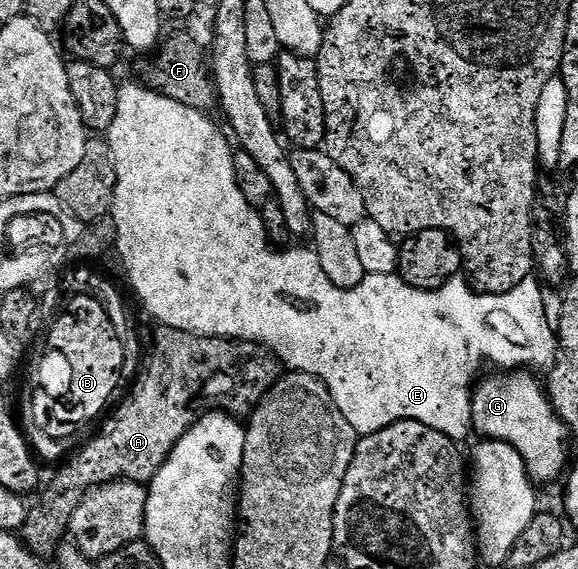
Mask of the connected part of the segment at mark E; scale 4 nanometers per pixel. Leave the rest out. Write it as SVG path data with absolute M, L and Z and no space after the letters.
M122 83L118 87L119 110L115 110L115 122L111 122L107 133L117 171L117 185L111 217L117 227L115 252L121 255L121 260L125 263L125 272L129 275L130 286L137 291L142 306L157 319L158 325L166 324L179 330L198 332L200 336L226 336L228 340L246 340L261 344L268 348L286 369L306 372L320 378L328 386L335 406L339 406L339 414L343 414L343 418L351 422L358 437L375 434L400 420L414 420L423 422L423 426L431 426L431 430L439 430L447 434L447 438L464 442L468 436L471 436L473 427L475 384L473 376L482 375L481 367L484 366L485 360L489 364L494 364L497 367L494 369L497 370L538 370L537 368L548 370L552 368L553 360L557 357L557 338L554 325L551 323L551 316L549 320L548 314L545 313L545 296L541 293L540 286L536 284L536 279L525 280L510 292L504 292L502 296L482 294L461 278L448 280L443 287L424 292L421 288L412 288L397 274L391 276L387 274L365 275L363 282L359 282L359 286L354 288L335 286L329 281L327 274L323 274L323 266L319 266L319 258L312 247L293 248L294 246L289 246L284 249L285 256L276 256L278 253L269 243L260 211L249 205L247 198L243 198L243 190L239 190L235 182L234 145L224 131L221 133L217 129L216 122L209 120L213 118L191 106L183 106L183 102L175 102L161 95L160 92L146 90L140 83L137 84Z

